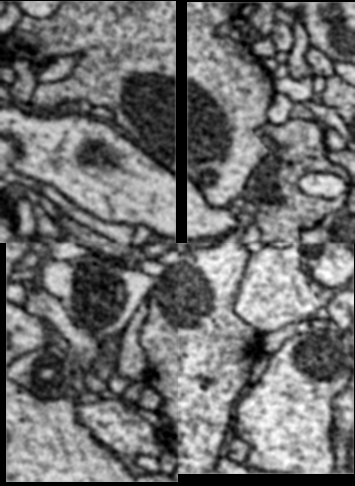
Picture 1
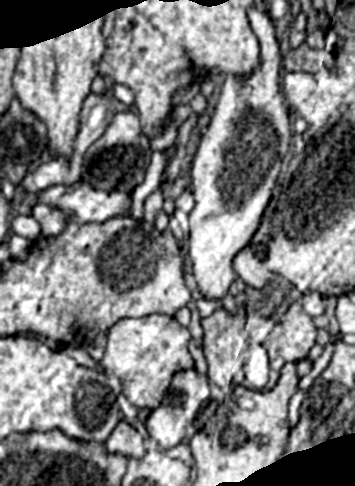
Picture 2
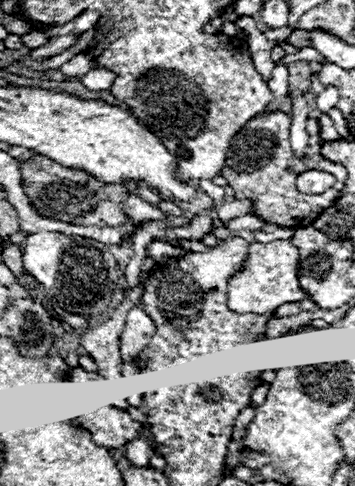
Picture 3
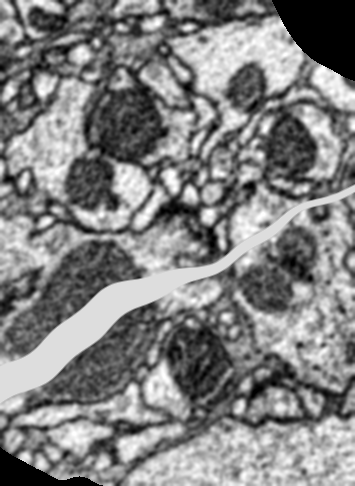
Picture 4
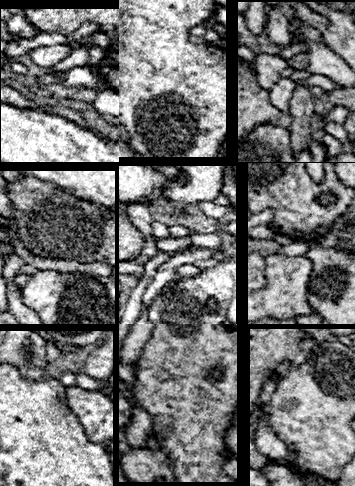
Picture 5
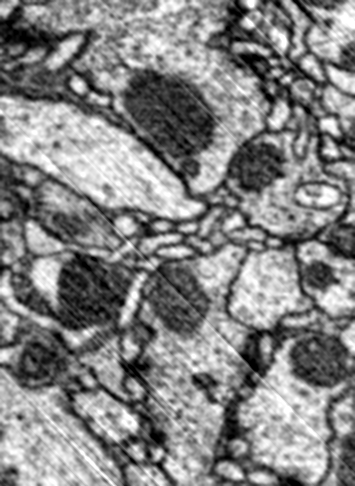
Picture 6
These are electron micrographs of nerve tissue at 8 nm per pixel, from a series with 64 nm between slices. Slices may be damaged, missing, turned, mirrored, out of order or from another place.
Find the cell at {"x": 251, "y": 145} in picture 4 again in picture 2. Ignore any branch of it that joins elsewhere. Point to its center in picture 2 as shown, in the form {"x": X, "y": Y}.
{"x": 143, "y": 352}

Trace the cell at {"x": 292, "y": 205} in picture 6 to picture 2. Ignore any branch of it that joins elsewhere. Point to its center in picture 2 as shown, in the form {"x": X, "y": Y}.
{"x": 270, "y": 312}

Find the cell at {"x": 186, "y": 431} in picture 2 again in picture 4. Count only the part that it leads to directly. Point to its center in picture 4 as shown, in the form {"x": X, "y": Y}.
{"x": 302, "y": 143}

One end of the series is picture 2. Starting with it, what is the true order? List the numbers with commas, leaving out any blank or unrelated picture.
2, 1, 6, 3, 5, 4

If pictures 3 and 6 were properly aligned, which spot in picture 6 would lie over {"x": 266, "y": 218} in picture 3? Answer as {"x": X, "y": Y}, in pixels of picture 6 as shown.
{"x": 268, "y": 229}

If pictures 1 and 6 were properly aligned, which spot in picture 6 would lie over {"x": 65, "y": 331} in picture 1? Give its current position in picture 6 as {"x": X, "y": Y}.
{"x": 52, "y": 323}

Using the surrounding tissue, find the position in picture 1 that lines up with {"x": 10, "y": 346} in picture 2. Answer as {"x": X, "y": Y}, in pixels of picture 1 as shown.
{"x": 240, "y": 423}

